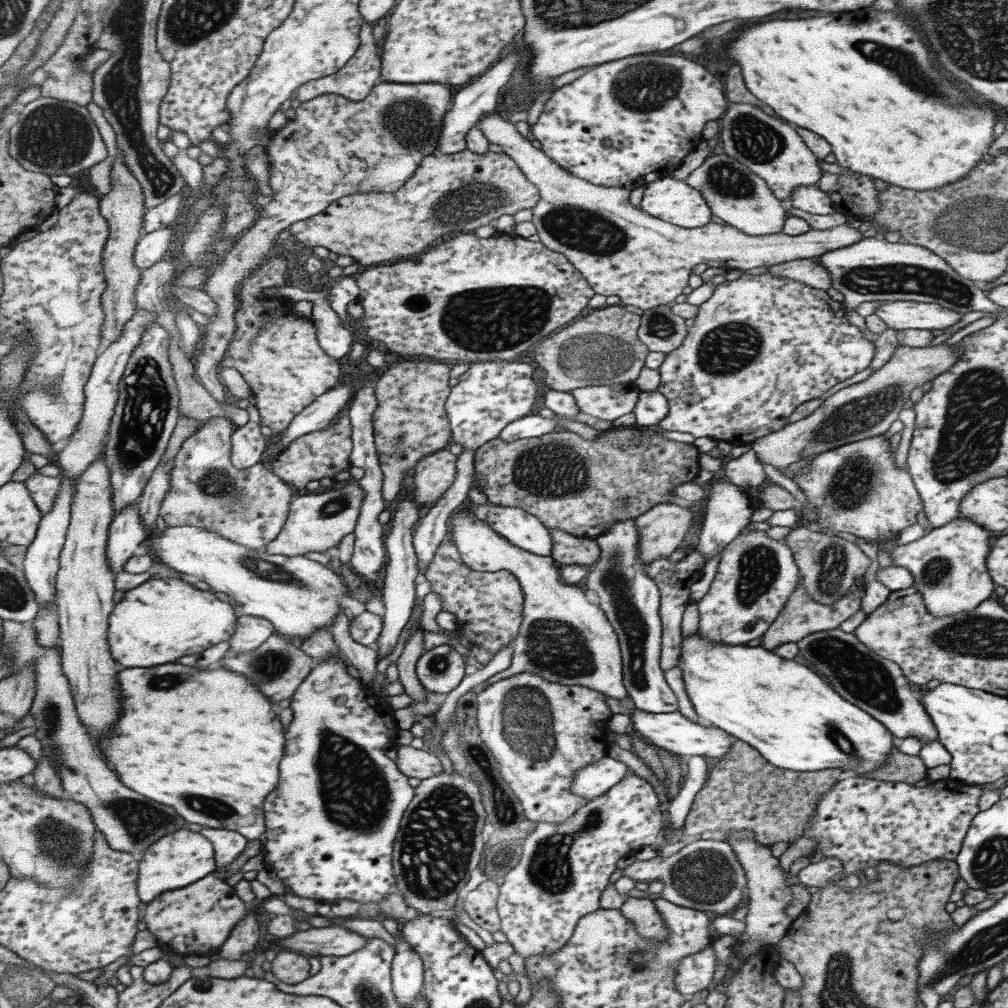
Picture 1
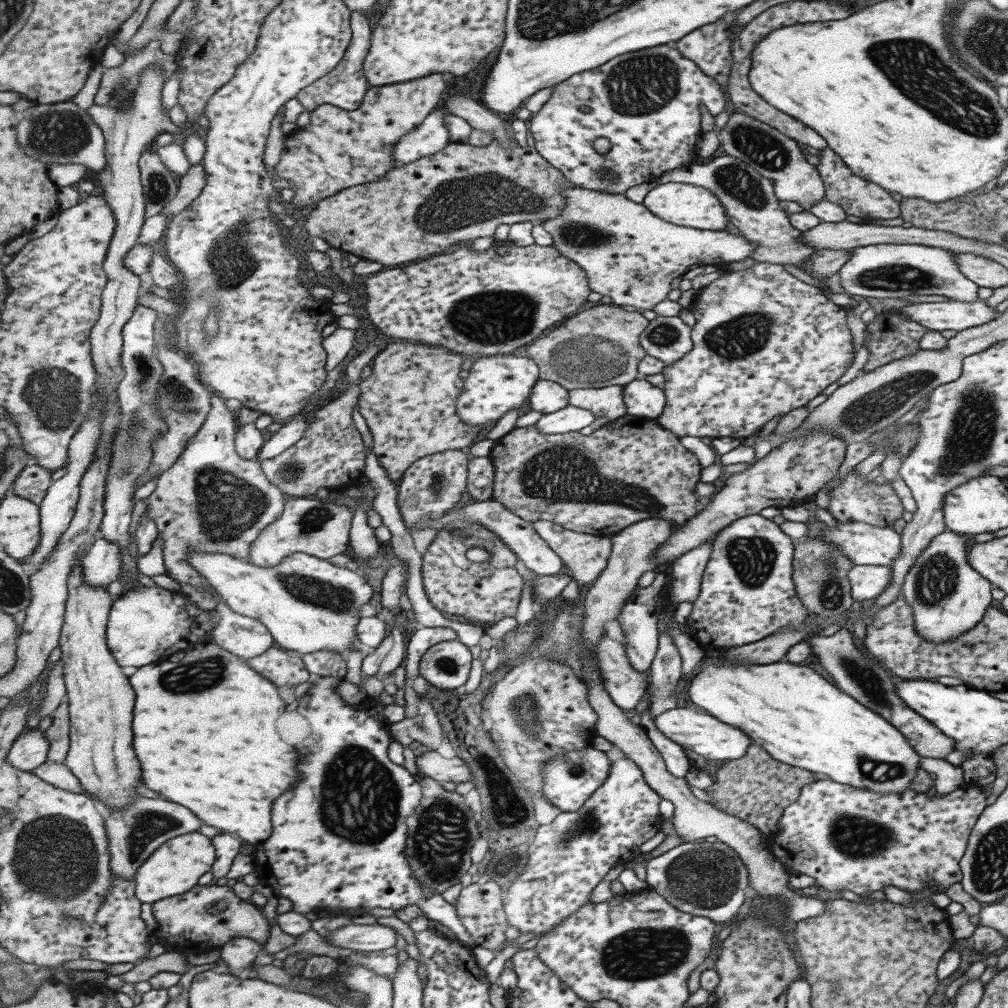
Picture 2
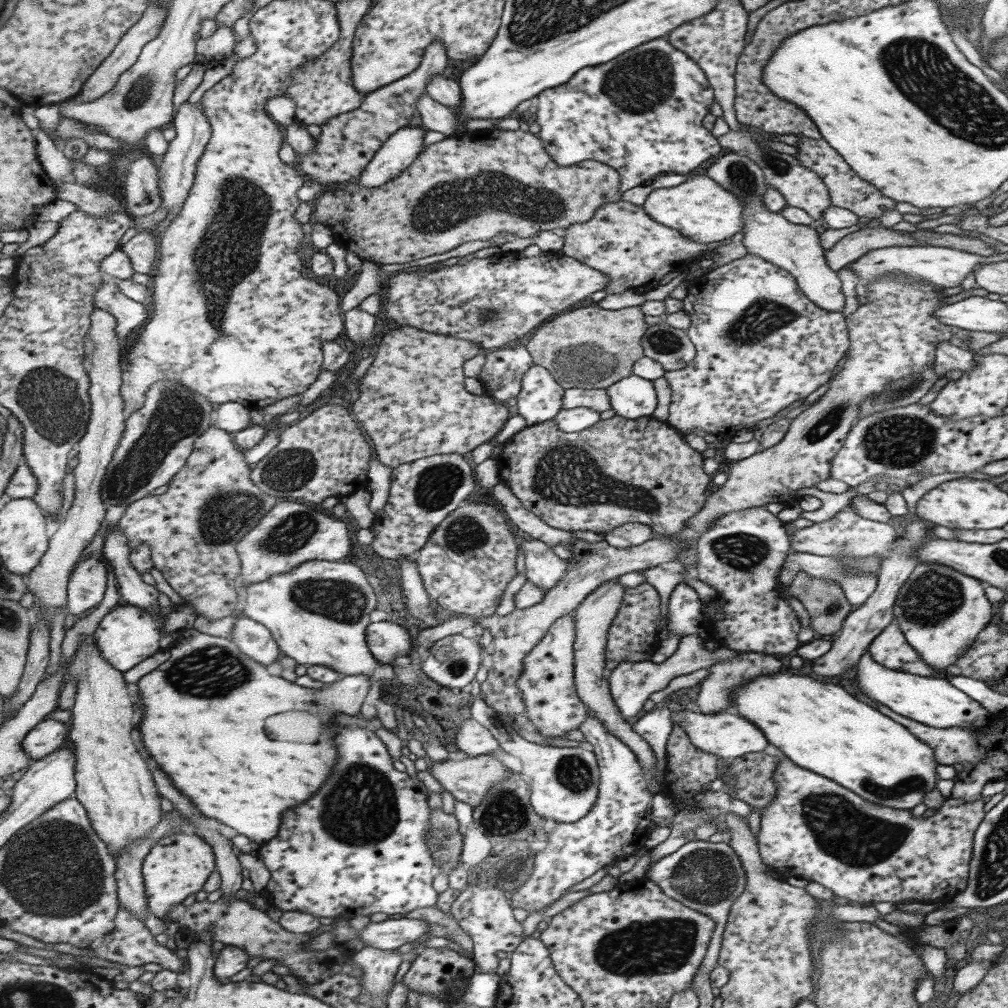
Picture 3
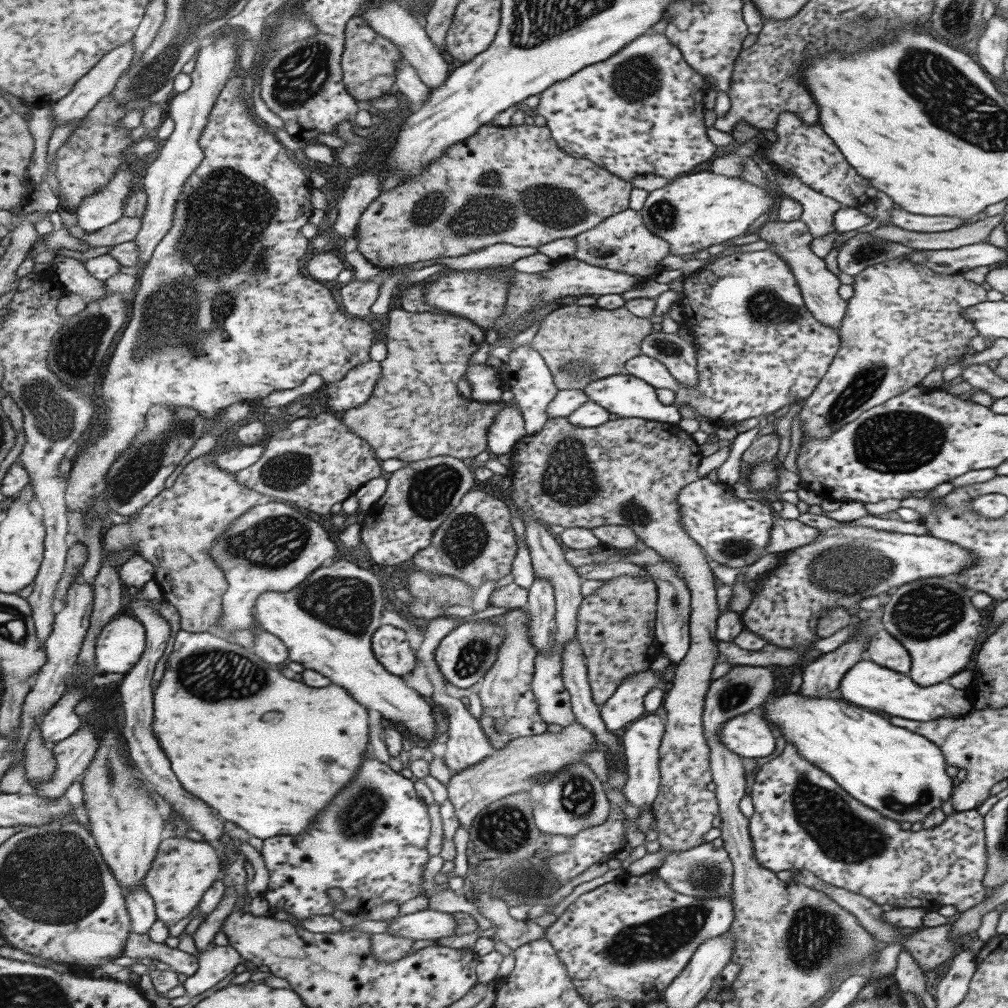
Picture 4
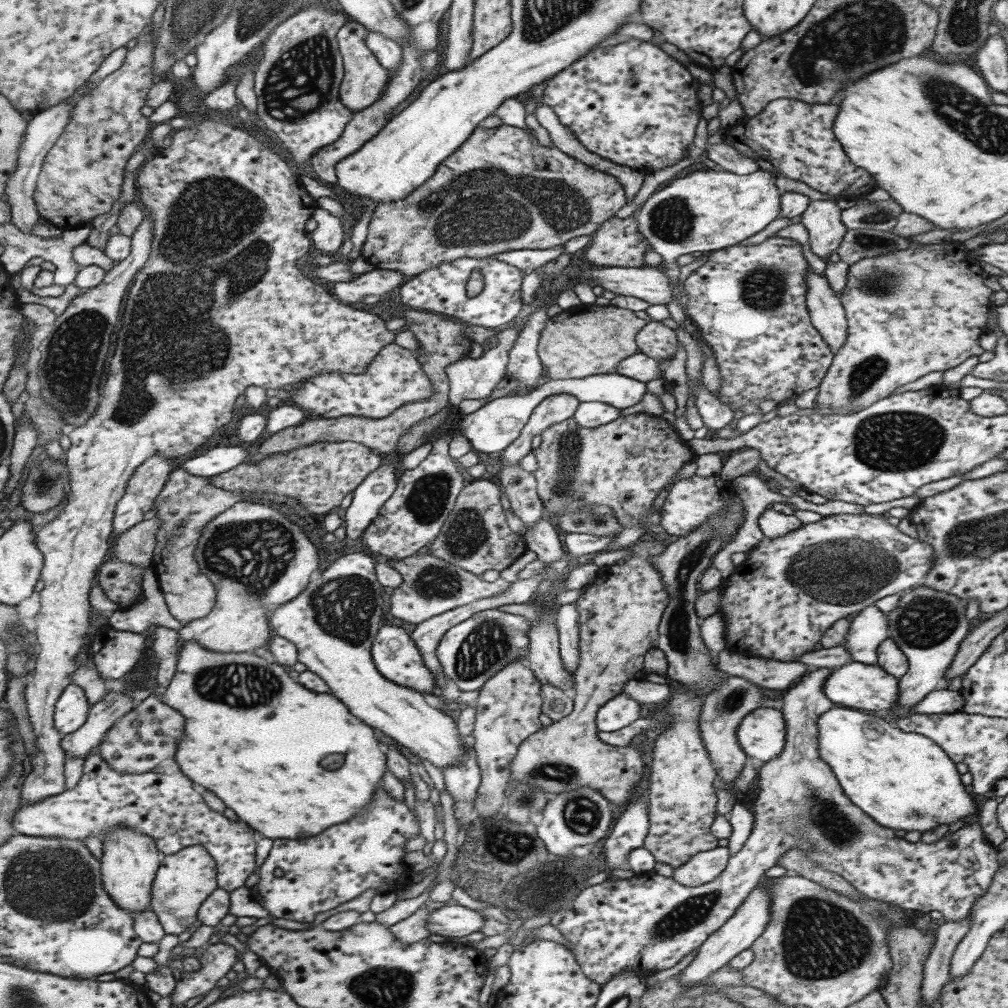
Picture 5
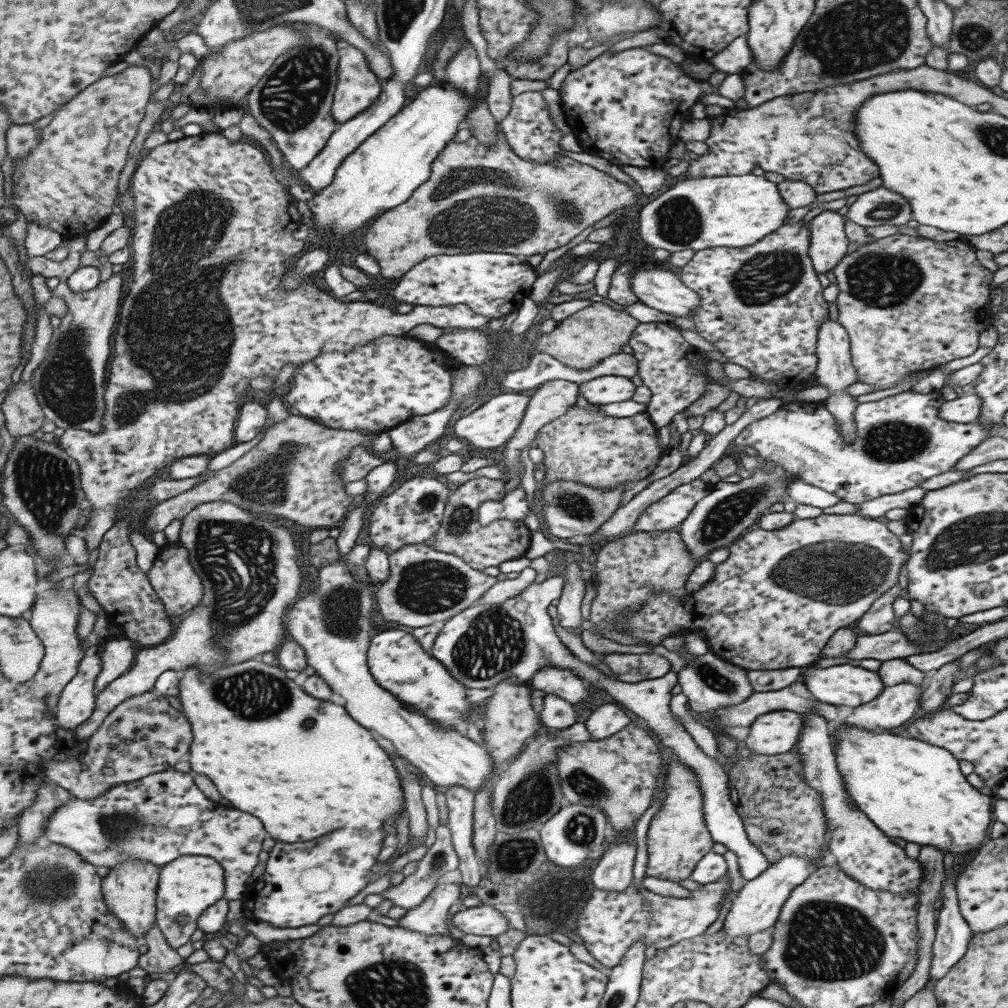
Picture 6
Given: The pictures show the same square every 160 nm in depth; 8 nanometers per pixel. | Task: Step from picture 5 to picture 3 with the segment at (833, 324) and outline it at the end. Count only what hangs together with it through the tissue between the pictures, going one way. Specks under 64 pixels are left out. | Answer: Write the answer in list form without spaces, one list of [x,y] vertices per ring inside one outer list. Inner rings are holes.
[[[729,152],[717,158],[703,174],[715,180],[721,188],[729,188],[728,191],[737,196],[744,206],[742,245],[746,248],[746,252],[787,271],[795,279],[799,290],[816,307],[841,313],[844,294],[840,289],[840,280],[835,271],[826,265],[824,250],[821,248],[817,232],[803,224],[791,224],[780,213],[769,212],[765,208],[762,194],[765,194],[766,184],[763,173],[757,165],[741,154]]]

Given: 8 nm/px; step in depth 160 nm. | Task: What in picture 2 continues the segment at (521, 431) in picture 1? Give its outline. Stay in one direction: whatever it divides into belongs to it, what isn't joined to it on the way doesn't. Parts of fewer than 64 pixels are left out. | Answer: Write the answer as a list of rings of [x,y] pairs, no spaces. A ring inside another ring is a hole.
[[[565,406],[551,414],[543,414],[532,425],[537,432],[545,435],[566,434],[577,432],[595,420],[595,416],[580,407]]]

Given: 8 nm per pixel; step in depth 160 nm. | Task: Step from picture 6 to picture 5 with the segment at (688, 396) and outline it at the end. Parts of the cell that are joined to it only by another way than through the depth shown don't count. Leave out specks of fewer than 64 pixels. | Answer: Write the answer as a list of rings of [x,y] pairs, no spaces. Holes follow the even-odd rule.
[[[653,320],[645,323],[635,335],[634,341],[639,352],[654,358],[662,368],[675,354],[678,343],[674,330]]]

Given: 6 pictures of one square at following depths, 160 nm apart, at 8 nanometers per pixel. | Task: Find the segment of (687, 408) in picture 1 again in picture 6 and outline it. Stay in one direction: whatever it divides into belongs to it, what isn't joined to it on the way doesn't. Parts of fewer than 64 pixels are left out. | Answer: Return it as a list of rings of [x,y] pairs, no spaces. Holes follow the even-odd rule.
[[[800,220],[793,224],[782,224],[763,236],[763,240],[746,247],[715,247],[694,251],[678,275],[681,284],[698,296],[699,304],[691,316],[696,333],[711,342],[725,356],[727,363],[747,369],[749,379],[775,385],[781,390],[797,389],[797,386],[813,379],[818,359],[817,329],[832,311],[821,297],[822,288],[808,257],[808,244],[808,222],[805,224]]]

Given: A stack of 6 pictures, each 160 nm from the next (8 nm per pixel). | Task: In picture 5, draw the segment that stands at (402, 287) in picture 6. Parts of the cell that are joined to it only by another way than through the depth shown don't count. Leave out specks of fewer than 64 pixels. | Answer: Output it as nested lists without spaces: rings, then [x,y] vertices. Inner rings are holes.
[[[465,257],[454,260],[454,262],[444,262],[439,268],[432,268],[427,272],[423,272],[423,274],[409,278],[400,287],[400,297],[404,304],[413,309],[441,313],[449,317],[456,317],[469,325],[495,329],[495,326],[501,326],[501,324],[513,320],[517,316],[517,312],[521,310],[521,292],[519,292],[519,288],[521,288],[521,271],[518,268],[490,257],[479,259]],[[473,270],[479,270],[483,275],[484,287],[476,296],[469,297],[467,296],[467,282],[469,282]]]

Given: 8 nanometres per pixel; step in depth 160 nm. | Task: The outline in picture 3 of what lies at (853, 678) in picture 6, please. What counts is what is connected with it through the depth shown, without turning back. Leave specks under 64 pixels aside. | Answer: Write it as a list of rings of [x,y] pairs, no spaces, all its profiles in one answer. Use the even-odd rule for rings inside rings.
[[[867,650],[859,657],[854,679],[859,690],[876,704],[882,704],[894,713],[933,728],[960,726],[967,730],[984,730],[990,722],[991,713],[976,700],[951,686],[946,678],[917,676],[885,668],[877,664]]]

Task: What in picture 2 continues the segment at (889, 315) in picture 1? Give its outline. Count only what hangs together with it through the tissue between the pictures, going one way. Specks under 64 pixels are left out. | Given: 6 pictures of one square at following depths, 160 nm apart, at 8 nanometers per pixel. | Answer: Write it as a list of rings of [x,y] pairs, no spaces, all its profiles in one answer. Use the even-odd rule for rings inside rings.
[[[984,300],[975,302],[927,302],[901,307],[899,310],[909,320],[924,326],[929,331],[960,331],[993,320],[997,313]]]

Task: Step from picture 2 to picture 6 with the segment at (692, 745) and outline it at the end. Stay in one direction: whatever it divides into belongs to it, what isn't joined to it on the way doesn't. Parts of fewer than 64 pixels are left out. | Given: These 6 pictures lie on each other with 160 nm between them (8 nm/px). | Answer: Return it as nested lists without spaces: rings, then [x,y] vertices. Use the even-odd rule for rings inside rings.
[[[767,712],[749,724],[743,742],[752,754],[779,755],[794,748],[803,723],[797,712]]]

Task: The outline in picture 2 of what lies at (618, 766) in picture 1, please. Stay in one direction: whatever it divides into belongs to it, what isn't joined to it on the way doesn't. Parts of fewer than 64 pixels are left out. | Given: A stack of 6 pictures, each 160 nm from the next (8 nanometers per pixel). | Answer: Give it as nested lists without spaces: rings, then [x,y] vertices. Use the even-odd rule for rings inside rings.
[[[591,746],[566,750],[550,756],[542,764],[540,773],[544,776],[542,793],[545,800],[555,805],[560,812],[576,811],[602,784],[610,771],[610,761],[604,752]]]

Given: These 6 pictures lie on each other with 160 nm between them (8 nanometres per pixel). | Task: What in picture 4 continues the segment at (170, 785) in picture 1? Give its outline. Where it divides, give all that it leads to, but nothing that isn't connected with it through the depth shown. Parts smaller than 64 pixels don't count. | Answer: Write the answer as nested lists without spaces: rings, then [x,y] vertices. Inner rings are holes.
[[[179,632],[175,642],[181,642],[181,656],[185,656],[185,658],[183,658],[183,662],[179,662],[179,670],[167,662],[167,670],[155,690],[155,724],[153,724],[153,728],[161,742],[161,748],[167,752],[169,760],[173,762],[173,770],[179,776],[179,780],[183,782],[183,786],[189,792],[193,792],[195,796],[203,798],[209,806],[219,810],[225,820],[239,824],[241,828],[249,830],[253,836],[264,841],[281,834],[291,835],[305,832],[313,824],[313,820],[319,816],[319,812],[325,810],[327,804],[335,798],[335,794],[351,782],[351,778],[357,774],[359,767],[364,763],[366,754],[371,751],[370,715],[366,706],[355,700],[347,688],[333,682],[329,686],[315,688],[305,684],[302,680],[297,682],[297,680],[289,679],[283,672],[273,670],[271,664],[254,654],[252,649],[243,648],[233,641],[227,642],[209,632]],[[267,712],[285,712],[285,722],[279,724],[279,728],[269,726],[267,722],[263,722],[263,716]]]

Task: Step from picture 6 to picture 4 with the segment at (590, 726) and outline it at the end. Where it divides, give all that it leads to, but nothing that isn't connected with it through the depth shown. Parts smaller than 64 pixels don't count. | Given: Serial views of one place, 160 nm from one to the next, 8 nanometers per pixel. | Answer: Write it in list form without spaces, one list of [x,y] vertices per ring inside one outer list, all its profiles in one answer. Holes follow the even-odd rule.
[[[649,668],[624,676],[599,709],[604,725],[610,731],[620,733],[634,720],[643,717],[646,714],[642,703],[645,694],[662,682],[662,678]]]

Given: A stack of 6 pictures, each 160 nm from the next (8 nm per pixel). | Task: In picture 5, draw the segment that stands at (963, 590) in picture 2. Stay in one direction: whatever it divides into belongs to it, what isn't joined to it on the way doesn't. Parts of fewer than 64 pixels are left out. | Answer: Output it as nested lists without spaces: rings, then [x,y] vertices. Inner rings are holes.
[[[919,584],[902,592],[894,609],[884,613],[888,637],[894,640],[895,646],[908,660],[906,673],[898,678],[898,702],[889,710],[891,714],[903,714],[912,704],[917,704],[928,692],[940,686],[959,643],[969,630],[965,607],[965,600]]]

